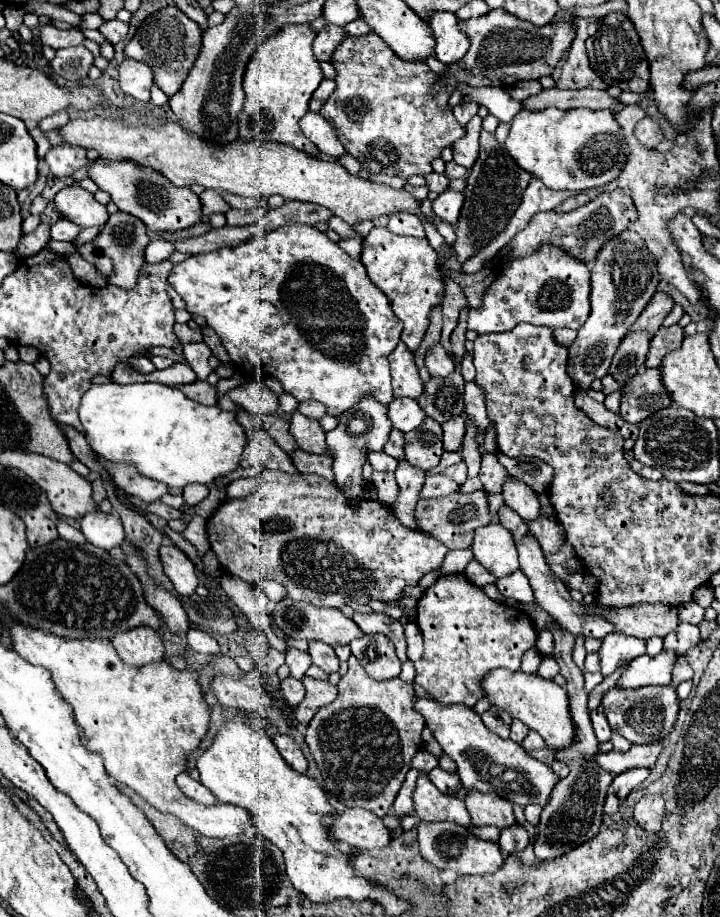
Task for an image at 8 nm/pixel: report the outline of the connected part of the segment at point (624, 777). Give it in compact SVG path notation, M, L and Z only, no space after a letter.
M630 768L622 772L620 776L614 776L612 790L618 794L620 800L624 800L638 784L642 784L650 774L650 768Z

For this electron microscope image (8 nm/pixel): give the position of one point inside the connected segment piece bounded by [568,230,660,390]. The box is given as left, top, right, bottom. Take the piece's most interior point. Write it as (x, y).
(624, 276)

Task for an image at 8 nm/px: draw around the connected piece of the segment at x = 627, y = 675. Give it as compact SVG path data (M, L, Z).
M662 650L658 656L650 658L648 654L632 660L618 680L620 688L640 688L640 686L656 686L672 682L672 668L678 662L680 654Z

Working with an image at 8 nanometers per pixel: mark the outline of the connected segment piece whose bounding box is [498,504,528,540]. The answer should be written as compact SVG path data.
M506 504L498 510L498 518L500 518L500 524L502 524L506 530L510 530L516 540L518 540L520 536L526 536L526 532L528 532L526 522L524 522L512 508L508 508Z

